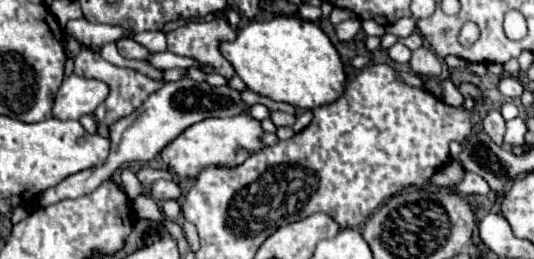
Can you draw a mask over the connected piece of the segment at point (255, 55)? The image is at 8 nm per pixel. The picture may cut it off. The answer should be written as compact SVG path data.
M277 16L269 22L249 22L235 42L223 42L221 54L231 62L245 86L275 102L287 102L301 110L333 104L345 94L345 64L329 36L313 22L299 16Z

